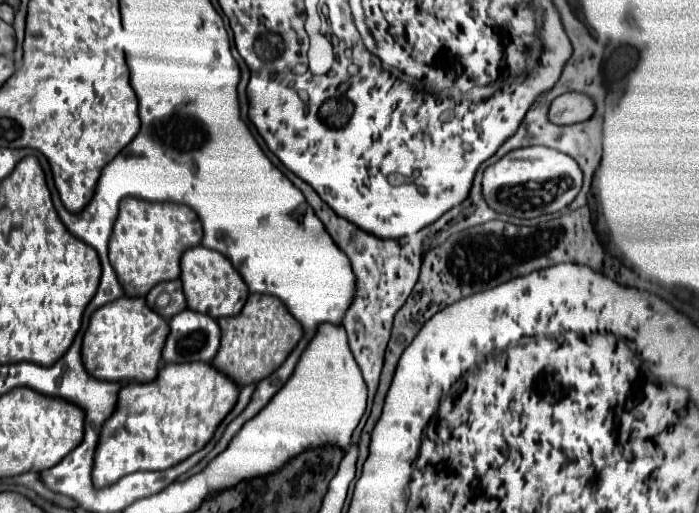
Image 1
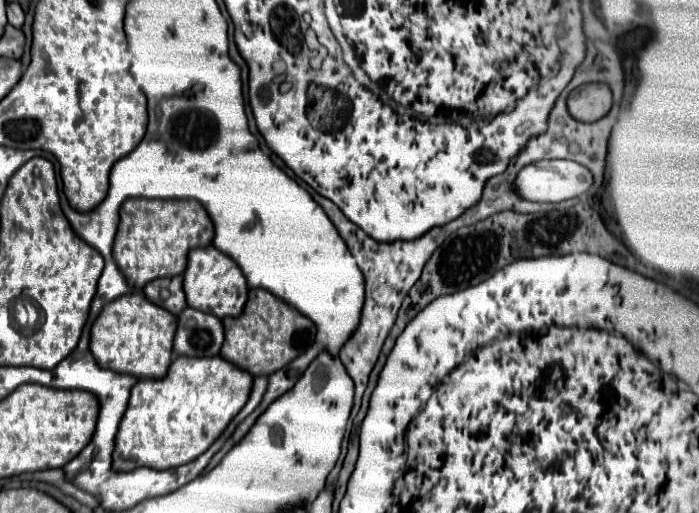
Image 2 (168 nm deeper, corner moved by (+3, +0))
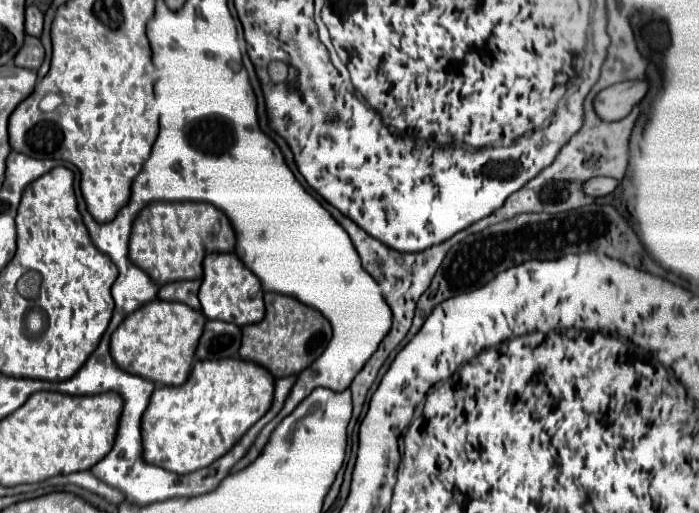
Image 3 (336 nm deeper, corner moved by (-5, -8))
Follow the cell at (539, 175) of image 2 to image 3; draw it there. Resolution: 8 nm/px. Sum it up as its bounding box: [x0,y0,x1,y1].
[582,178,618,198]

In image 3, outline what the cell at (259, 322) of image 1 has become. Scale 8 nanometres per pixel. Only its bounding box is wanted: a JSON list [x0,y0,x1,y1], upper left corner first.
[238,292,332,378]

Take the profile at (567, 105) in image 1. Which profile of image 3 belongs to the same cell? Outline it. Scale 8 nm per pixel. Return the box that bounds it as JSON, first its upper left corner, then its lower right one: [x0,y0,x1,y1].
[594,80,648,120]

